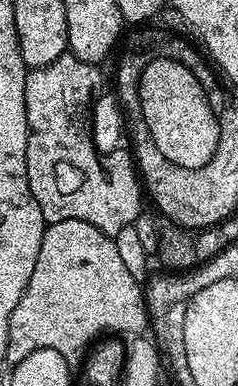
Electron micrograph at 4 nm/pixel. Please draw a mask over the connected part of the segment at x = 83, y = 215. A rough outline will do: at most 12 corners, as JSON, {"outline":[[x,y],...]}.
{"outline":[[70,53],[26,77],[26,173],[45,224],[116,236],[142,214],[138,175],[70,191],[68,83],[101,68]]}

